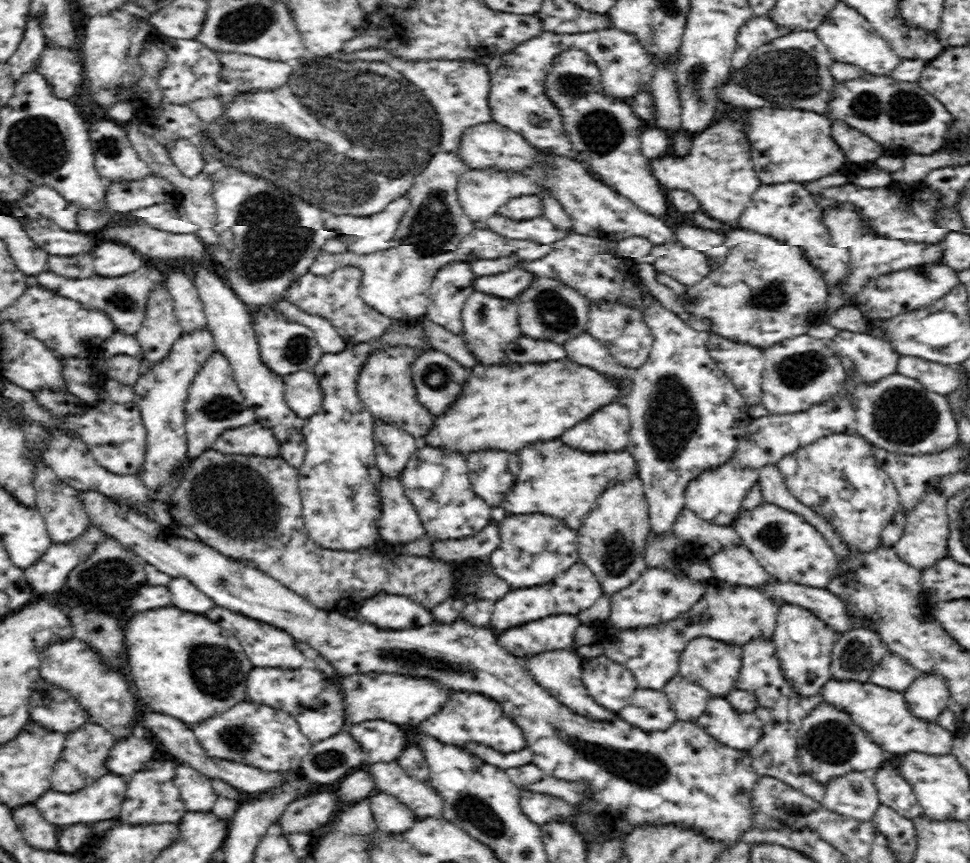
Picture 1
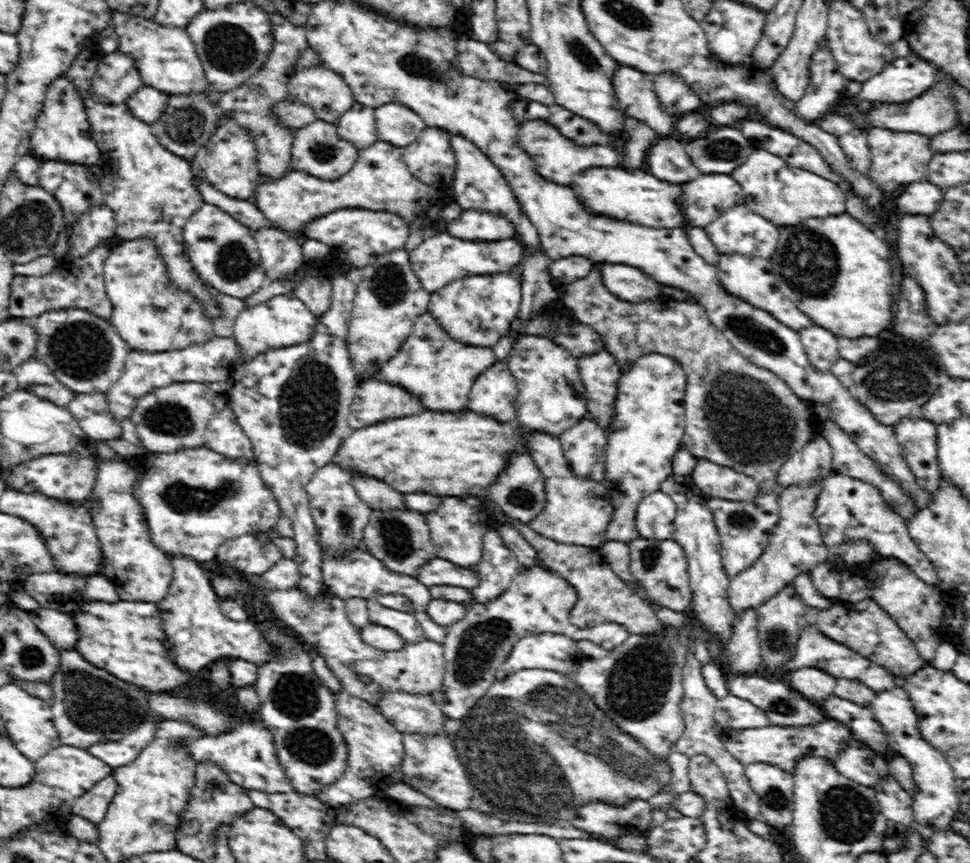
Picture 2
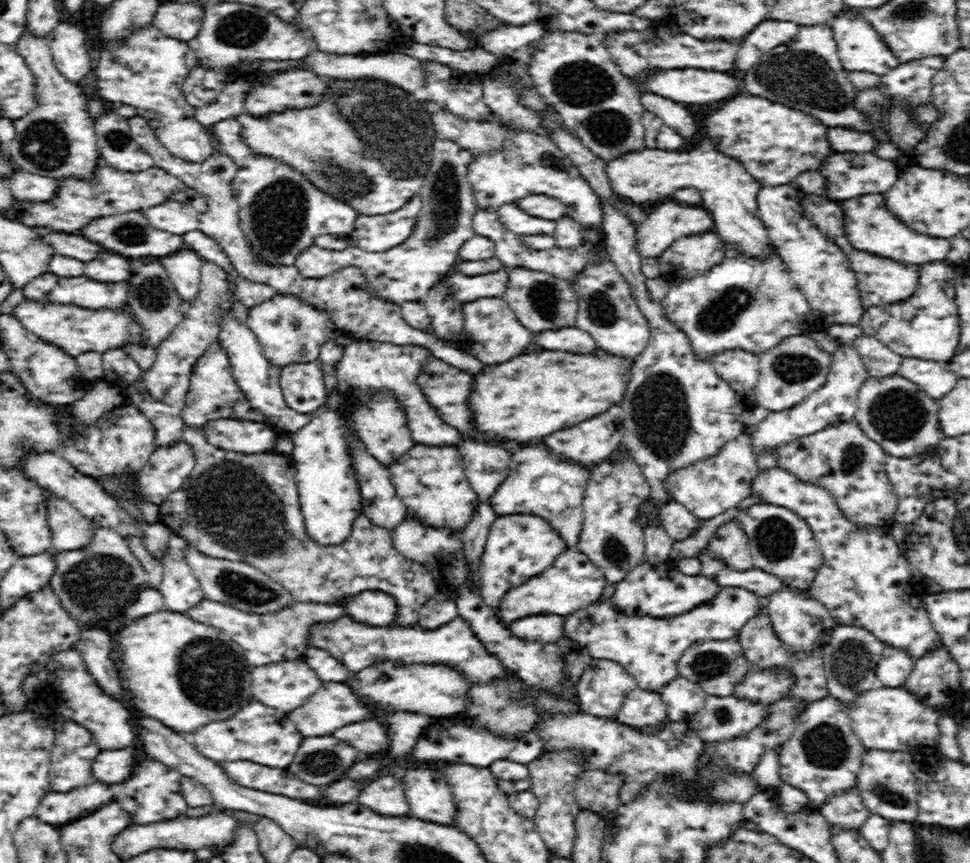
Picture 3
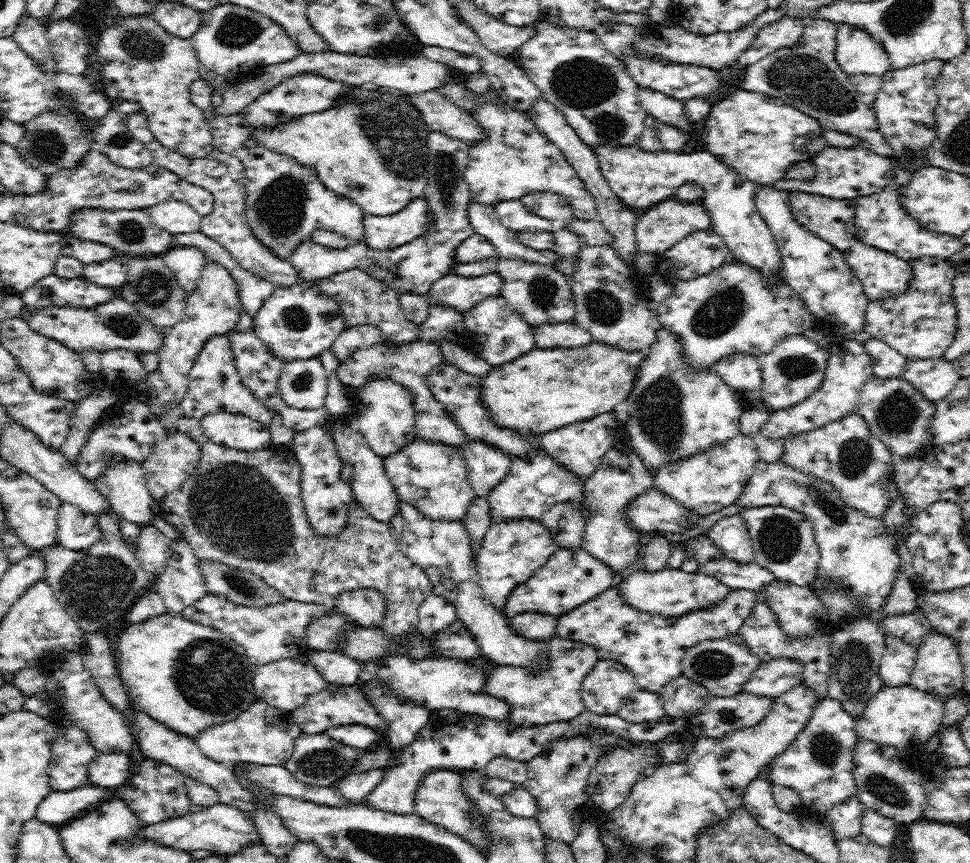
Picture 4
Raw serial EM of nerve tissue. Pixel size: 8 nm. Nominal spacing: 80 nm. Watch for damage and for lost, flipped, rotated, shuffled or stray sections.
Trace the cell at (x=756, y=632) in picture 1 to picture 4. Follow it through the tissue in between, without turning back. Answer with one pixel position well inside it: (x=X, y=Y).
(x=652, y=647)

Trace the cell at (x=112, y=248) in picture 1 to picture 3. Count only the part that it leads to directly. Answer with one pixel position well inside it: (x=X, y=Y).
(x=109, y=268)

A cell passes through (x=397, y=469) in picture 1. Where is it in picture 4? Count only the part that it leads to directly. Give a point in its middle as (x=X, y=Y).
(x=384, y=413)

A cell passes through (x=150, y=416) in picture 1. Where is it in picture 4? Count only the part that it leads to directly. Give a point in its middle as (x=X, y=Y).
(x=214, y=308)

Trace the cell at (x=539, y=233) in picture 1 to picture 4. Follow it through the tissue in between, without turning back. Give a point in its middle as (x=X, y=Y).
(x=513, y=214)

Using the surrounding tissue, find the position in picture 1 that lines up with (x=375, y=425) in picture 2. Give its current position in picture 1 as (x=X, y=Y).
(x=601, y=412)

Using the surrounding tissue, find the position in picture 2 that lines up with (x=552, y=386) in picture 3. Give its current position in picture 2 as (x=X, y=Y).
(x=409, y=460)

